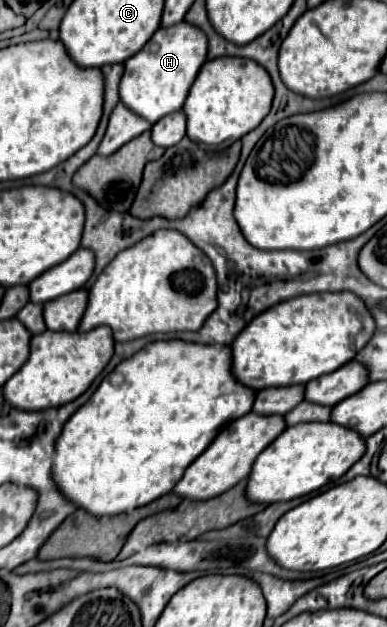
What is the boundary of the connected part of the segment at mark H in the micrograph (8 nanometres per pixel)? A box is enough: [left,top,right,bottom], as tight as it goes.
[120,21,208,123]

